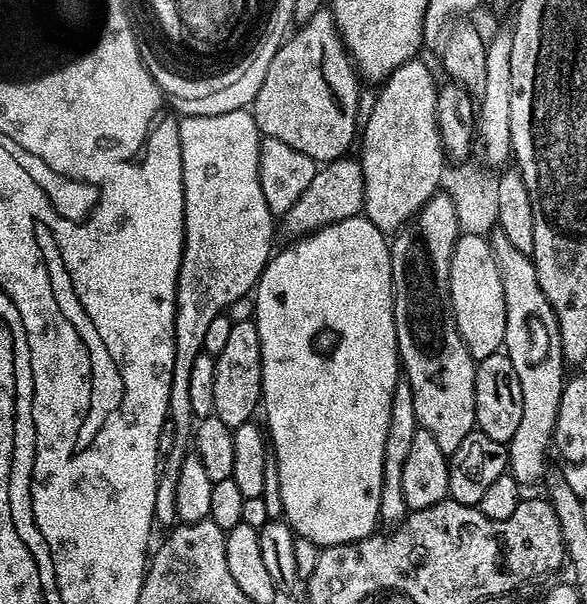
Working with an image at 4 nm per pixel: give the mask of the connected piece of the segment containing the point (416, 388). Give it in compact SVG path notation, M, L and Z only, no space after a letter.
M438 193L420 207L417 214L392 236L389 244L391 257L391 281L393 282L393 320L397 353L403 368L403 378L411 385L415 397L415 417L420 430L431 433L439 449L446 457L453 455L463 442L463 437L477 426L475 417L475 373L477 363L471 357L459 329L449 300L449 274L451 273L451 253L455 249L457 236L462 234L456 217L451 196Z

